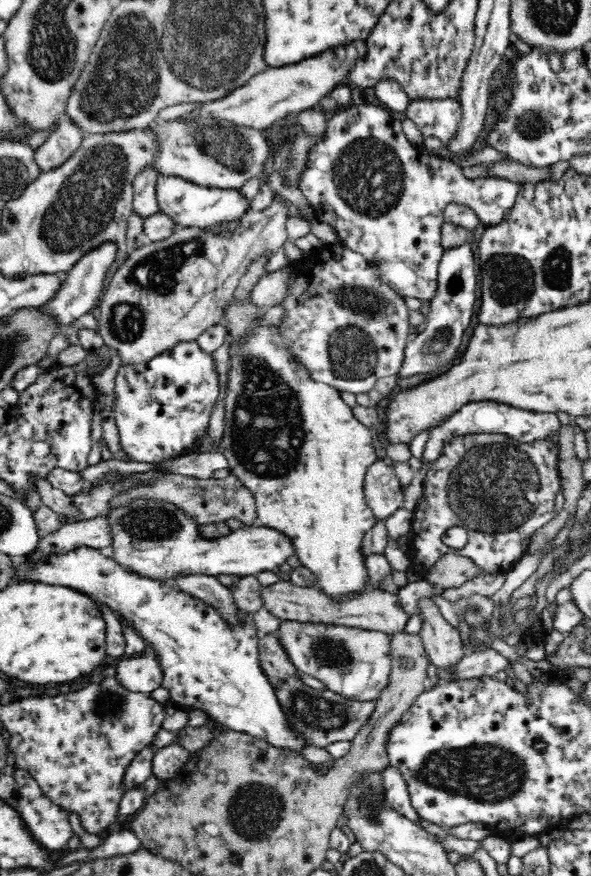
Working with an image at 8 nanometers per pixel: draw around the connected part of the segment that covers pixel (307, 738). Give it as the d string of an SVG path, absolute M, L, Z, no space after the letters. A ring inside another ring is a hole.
M297 672L286 678L271 680L274 697L284 713L286 726L290 727L292 735L303 742L304 747L314 746L325 748L337 741L352 741L362 724L368 720L374 710L374 701L358 702L332 692L326 688L318 690L304 685Z

